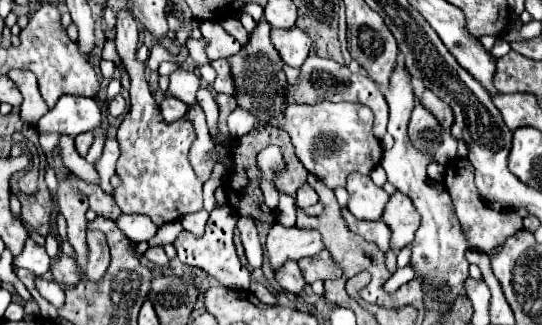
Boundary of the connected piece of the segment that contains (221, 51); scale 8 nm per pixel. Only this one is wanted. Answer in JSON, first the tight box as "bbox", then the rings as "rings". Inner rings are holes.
{"bbox":[200,21,241,62],"rings":[[[203,21],[200,24],[200,31],[206,42],[206,52],[208,52],[210,62],[228,58],[241,49],[239,42],[227,33],[220,23]]]}

